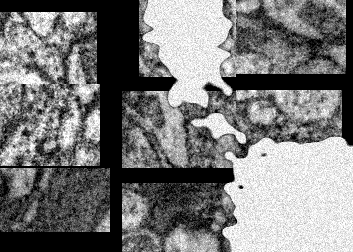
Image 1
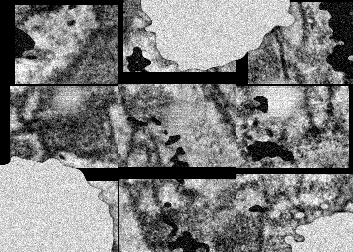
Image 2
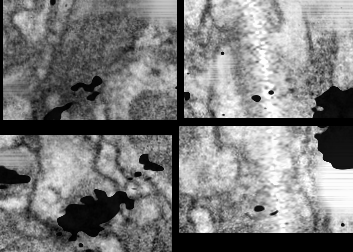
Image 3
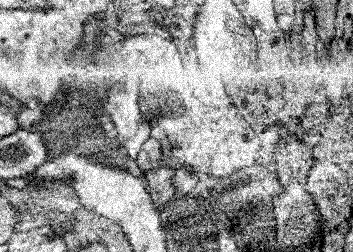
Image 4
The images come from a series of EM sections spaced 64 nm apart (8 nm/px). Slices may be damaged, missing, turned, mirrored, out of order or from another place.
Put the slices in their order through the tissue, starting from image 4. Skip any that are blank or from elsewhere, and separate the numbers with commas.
4, 2, 1, 3

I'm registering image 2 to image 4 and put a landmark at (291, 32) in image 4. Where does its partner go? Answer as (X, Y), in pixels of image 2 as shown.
(315, 33)

